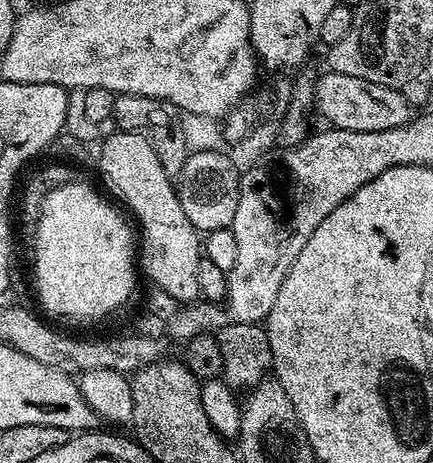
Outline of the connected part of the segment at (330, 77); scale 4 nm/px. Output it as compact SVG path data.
M325 72L316 80L314 106L332 121L329 123L337 130L382 132L386 128L398 128L412 121L414 111L404 93L403 89L370 84L370 80L362 80L358 76Z

